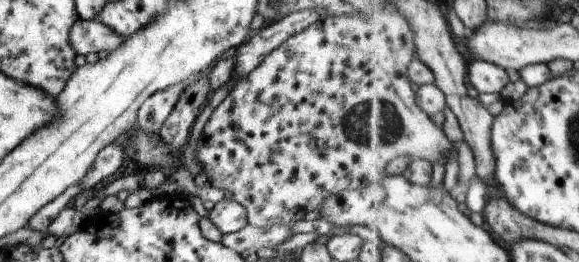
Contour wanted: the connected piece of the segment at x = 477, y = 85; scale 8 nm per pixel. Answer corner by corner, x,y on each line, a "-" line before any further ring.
476,60
469,66
467,77
478,93
496,94
502,92
506,84
510,83
508,72
504,68
482,60

